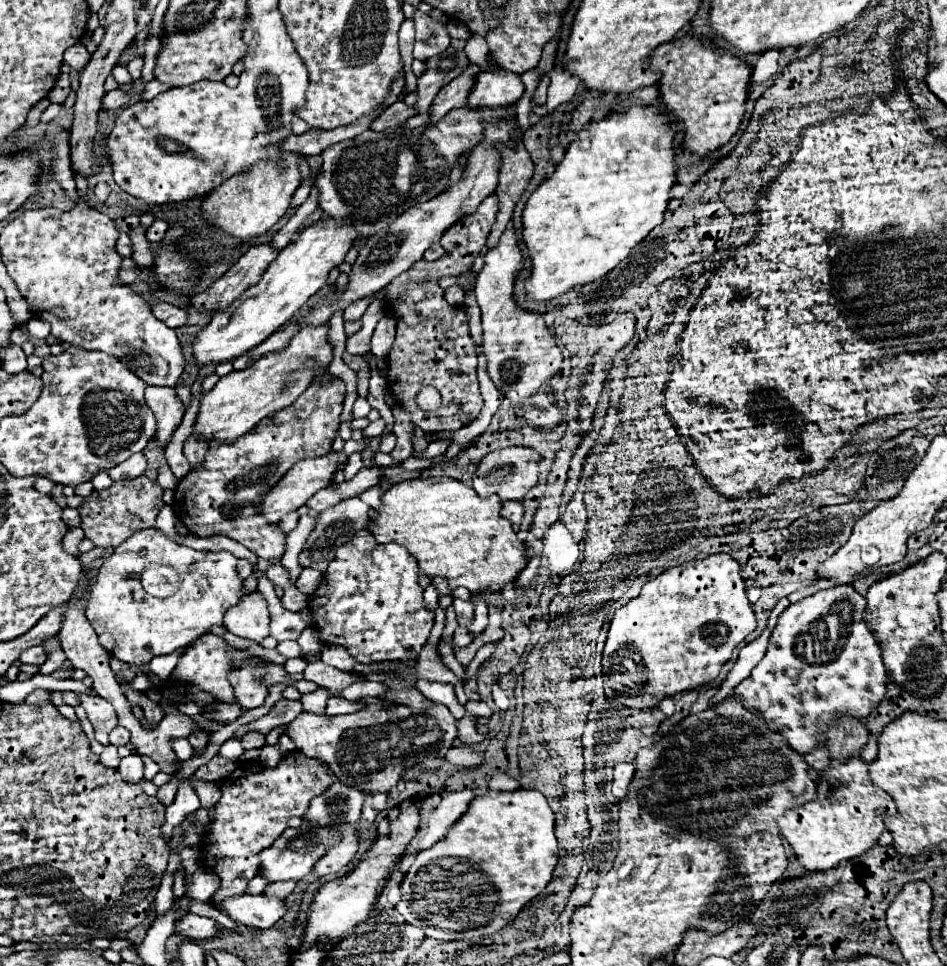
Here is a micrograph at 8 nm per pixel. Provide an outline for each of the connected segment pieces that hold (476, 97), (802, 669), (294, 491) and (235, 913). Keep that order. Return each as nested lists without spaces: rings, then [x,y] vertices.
[[[499,69],[495,73],[483,71],[469,95],[469,107],[505,107],[521,99],[525,87],[517,73]]]
[[[835,585],[817,591],[797,603],[791,603],[779,617],[779,623],[769,639],[765,657],[757,663],[753,673],[735,687],[735,695],[745,709],[751,709],[767,721],[769,729],[781,733],[793,751],[799,755],[811,753],[817,745],[827,745],[827,731],[843,715],[865,721],[871,711],[883,701],[887,685],[887,669],[881,659],[881,649],[863,621],[865,597],[853,585]]]
[[[329,453],[325,457],[317,457],[317,459],[307,459],[307,461],[301,461],[297,463],[279,483],[277,483],[277,489],[273,489],[273,493],[269,493],[269,497],[265,497],[263,501],[263,513],[265,517],[269,517],[269,521],[279,521],[283,515],[291,513],[291,511],[297,511],[301,505],[307,503],[307,499],[311,499],[319,489],[331,485],[333,481],[333,475],[343,469],[347,465],[349,457],[345,453]]]
[[[241,893],[235,897],[227,897],[225,905],[221,905],[223,913],[231,919],[241,917],[243,923],[253,925],[257,929],[271,929],[287,911],[285,899],[275,899],[267,895],[249,895]]]

